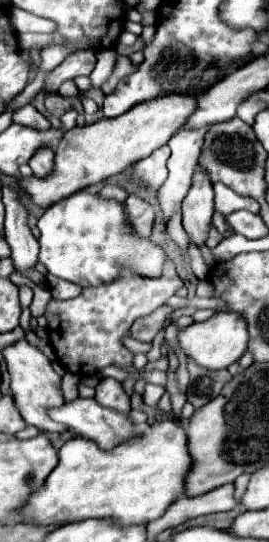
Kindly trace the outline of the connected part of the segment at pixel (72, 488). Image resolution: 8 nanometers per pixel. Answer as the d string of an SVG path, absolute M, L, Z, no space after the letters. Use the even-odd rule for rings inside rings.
M162 419L152 423L144 433L136 435L134 439L128 439L124 443L118 443L110 451L102 451L94 441L84 437L74 437L66 441L60 451L60 463L58 467L48 475L46 485L36 491L26 507L18 511L26 517L30 523L40 525L54 525L54 523L76 523L82 519L102 519L112 517L116 523L122 525L134 525L134 523L150 523L152 519L158 519L170 503L174 503L178 497L184 495L186 487L186 475L192 471L192 457L188 451L188 437L184 427L180 427L174 419Z

